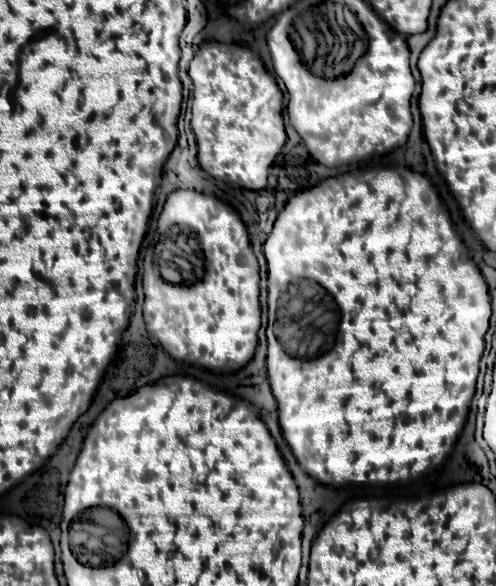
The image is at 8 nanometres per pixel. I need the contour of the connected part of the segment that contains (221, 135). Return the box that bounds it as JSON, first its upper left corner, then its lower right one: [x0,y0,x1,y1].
[188,43,286,191]

